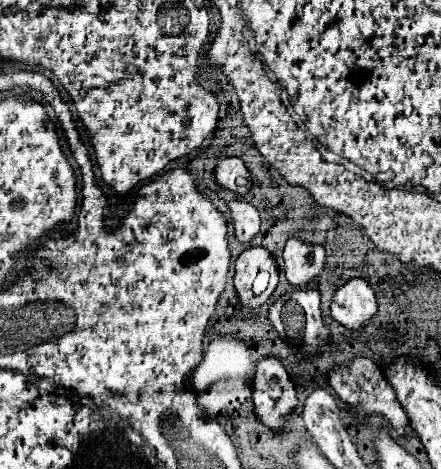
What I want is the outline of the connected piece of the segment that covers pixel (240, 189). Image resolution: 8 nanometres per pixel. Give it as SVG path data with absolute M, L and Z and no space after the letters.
M226 157L222 159L216 169L216 181L220 187L224 189L232 189L238 195L244 195L250 191L252 187L252 179L250 179L250 169L244 165L244 161L240 157Z

